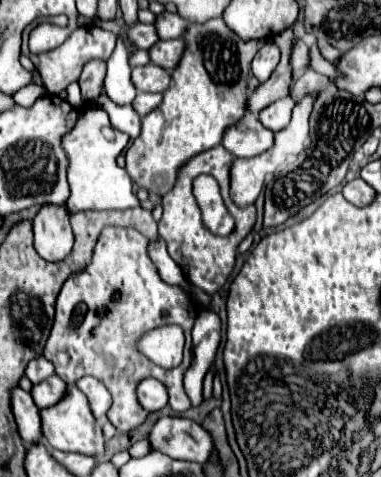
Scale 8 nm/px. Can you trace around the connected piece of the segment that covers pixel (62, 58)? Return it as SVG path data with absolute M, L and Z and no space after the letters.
M34 20L34 22L28 24L26 30L22 32L22 52L34 62L36 70L38 70L40 76L42 76L44 88L46 88L50 94L60 94L60 90L64 90L70 82L76 82L78 76L80 76L80 72L82 72L82 68L84 68L84 64L86 64L88 60L92 60L92 58L108 60L110 54L112 54L112 50L114 50L114 46L116 46L116 34L106 32L106 30L102 30L102 28L96 28L96 26L80 26L80 28L76 28L76 30L68 36L68 40L66 40L64 44L60 44L58 48L54 48L54 50L50 50L50 52L42 52L42 54L32 54L32 52L28 50L28 32L30 32L34 26L38 26L38 22L40 22L40 20Z

